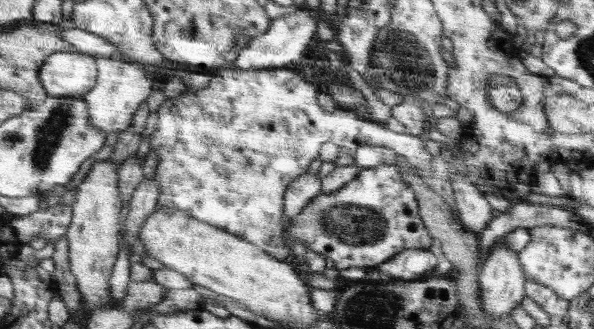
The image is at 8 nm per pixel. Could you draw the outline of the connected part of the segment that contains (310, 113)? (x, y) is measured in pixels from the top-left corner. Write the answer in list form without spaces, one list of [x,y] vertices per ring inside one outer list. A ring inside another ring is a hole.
[[[286,67],[276,69],[254,69],[243,71],[234,68],[222,69],[218,75],[212,75],[212,78],[208,84],[208,88],[202,88],[202,90],[188,89],[178,98],[167,98],[167,100],[160,105],[160,108],[156,112],[154,118],[153,129],[150,132],[153,136],[152,148],[156,151],[159,158],[159,164],[157,167],[157,177],[160,185],[160,196],[158,197],[158,209],[176,209],[179,211],[186,211],[191,217],[197,218],[199,221],[210,223],[212,226],[229,231],[230,234],[238,235],[238,238],[242,237],[254,243],[254,246],[261,247],[263,251],[273,255],[274,258],[284,259],[291,253],[289,248],[286,248],[284,239],[282,239],[283,225],[282,222],[285,216],[285,193],[288,190],[288,186],[297,180],[301,174],[306,172],[306,168],[312,164],[312,158],[318,156],[320,152],[320,144],[324,142],[333,142],[341,148],[348,149],[348,153],[354,156],[356,150],[360,146],[385,146],[394,150],[396,155],[406,157],[410,166],[418,171],[430,171],[432,167],[433,157],[428,153],[426,147],[424,147],[424,141],[419,137],[411,134],[403,134],[392,131],[390,128],[382,127],[373,123],[368,119],[364,119],[359,115],[356,115],[353,110],[336,108],[336,112],[326,112],[318,106],[316,102],[316,96],[312,96],[312,90],[316,90],[310,82],[304,82],[296,72],[292,72],[292,69]]]

